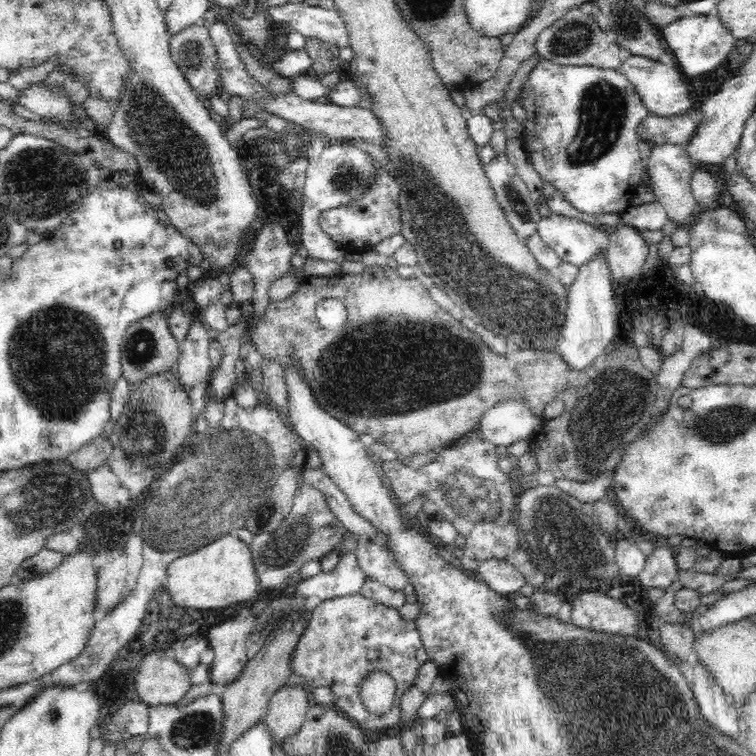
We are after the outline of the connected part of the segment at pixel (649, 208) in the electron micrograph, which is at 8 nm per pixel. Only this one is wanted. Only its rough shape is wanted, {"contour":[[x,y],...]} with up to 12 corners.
{"contour":[[658,201],[630,206],[621,220],[640,230],[660,230],[668,216]]}

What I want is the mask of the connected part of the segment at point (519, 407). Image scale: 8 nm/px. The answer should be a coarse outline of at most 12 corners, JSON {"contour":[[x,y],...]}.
{"contour":[[522,398],[484,413],[479,428],[496,447],[527,441],[542,420]]}

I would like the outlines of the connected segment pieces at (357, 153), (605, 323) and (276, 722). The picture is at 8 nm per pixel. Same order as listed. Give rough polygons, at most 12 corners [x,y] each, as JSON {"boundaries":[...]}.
{"boundaries":[[[348,140],[308,158],[299,216],[308,257],[346,252],[322,231],[323,210],[358,198],[378,162]],[[607,256],[579,266],[554,349],[572,372],[622,325]],[[284,684],[263,719],[274,745],[300,730],[312,703],[304,686]]]}

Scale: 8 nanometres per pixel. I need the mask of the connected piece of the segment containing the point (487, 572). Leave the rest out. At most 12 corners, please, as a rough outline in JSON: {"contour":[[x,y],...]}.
{"contour":[[484,561],[471,574],[502,596],[528,584],[515,566]]}

